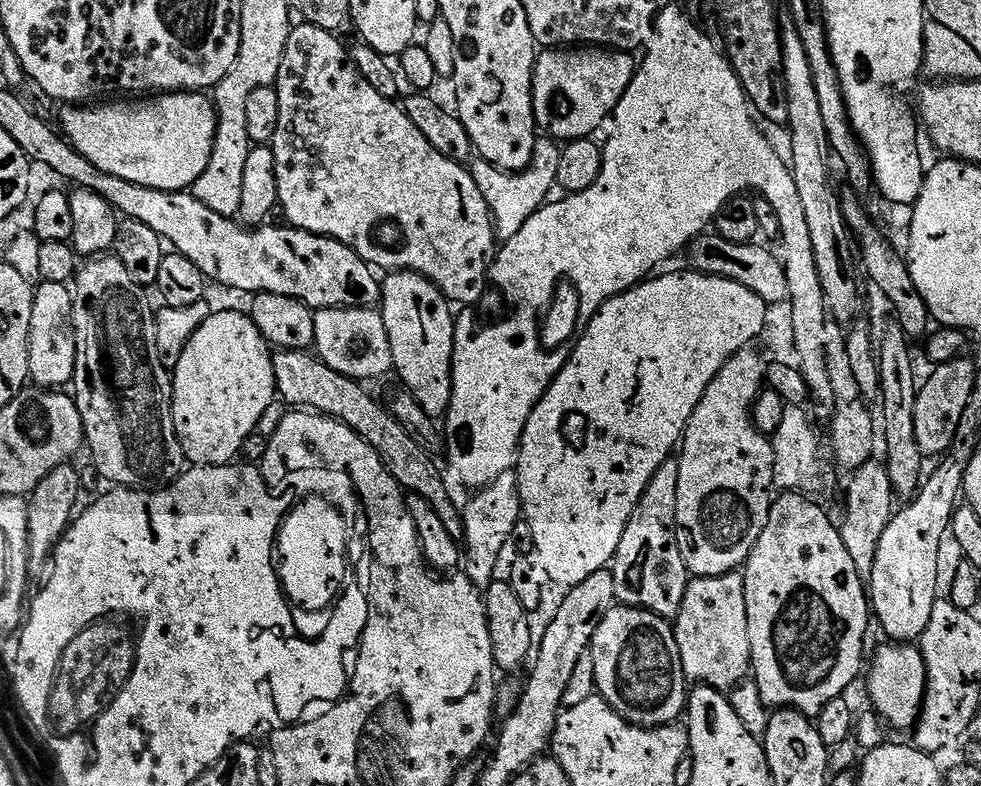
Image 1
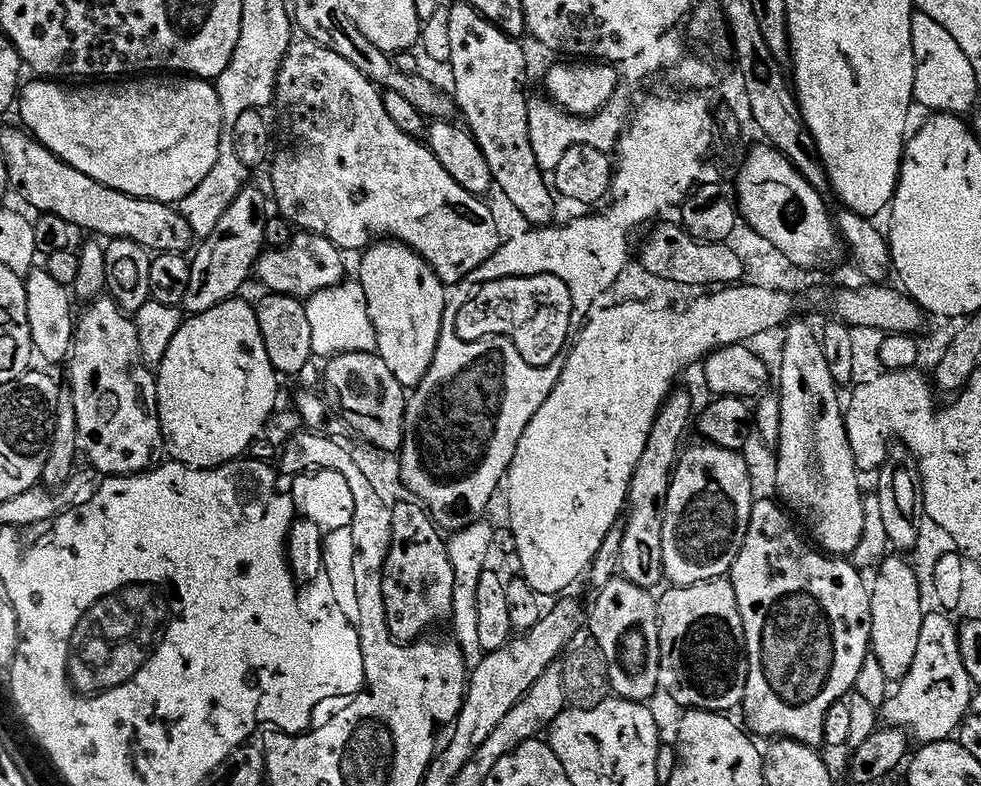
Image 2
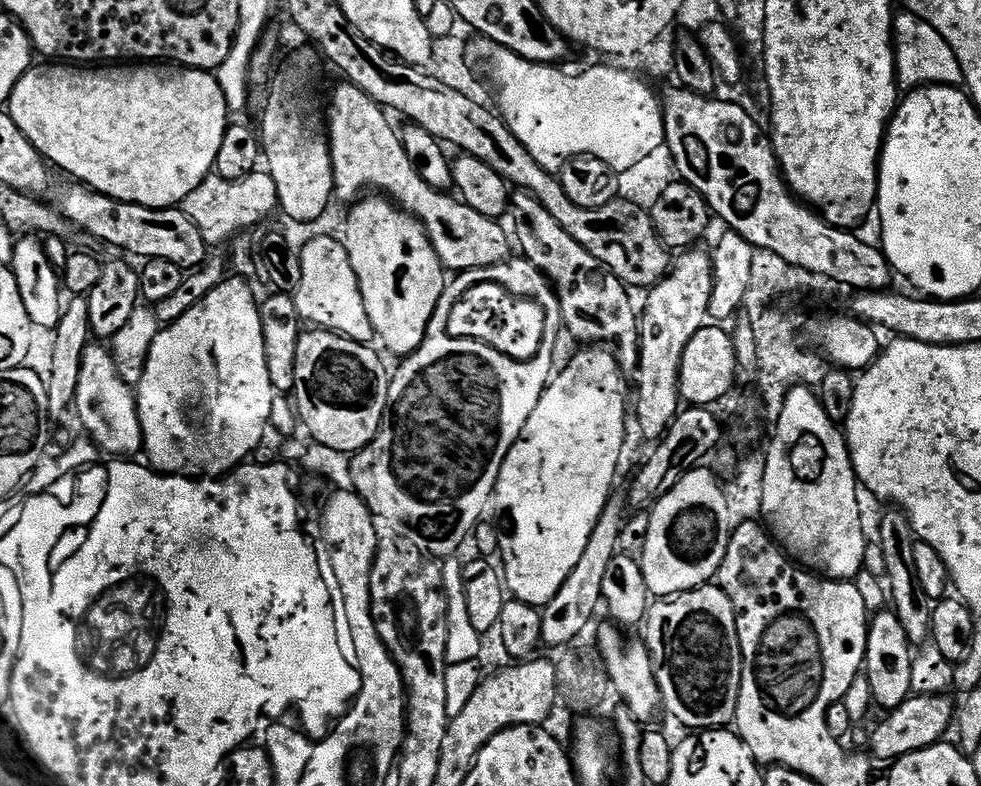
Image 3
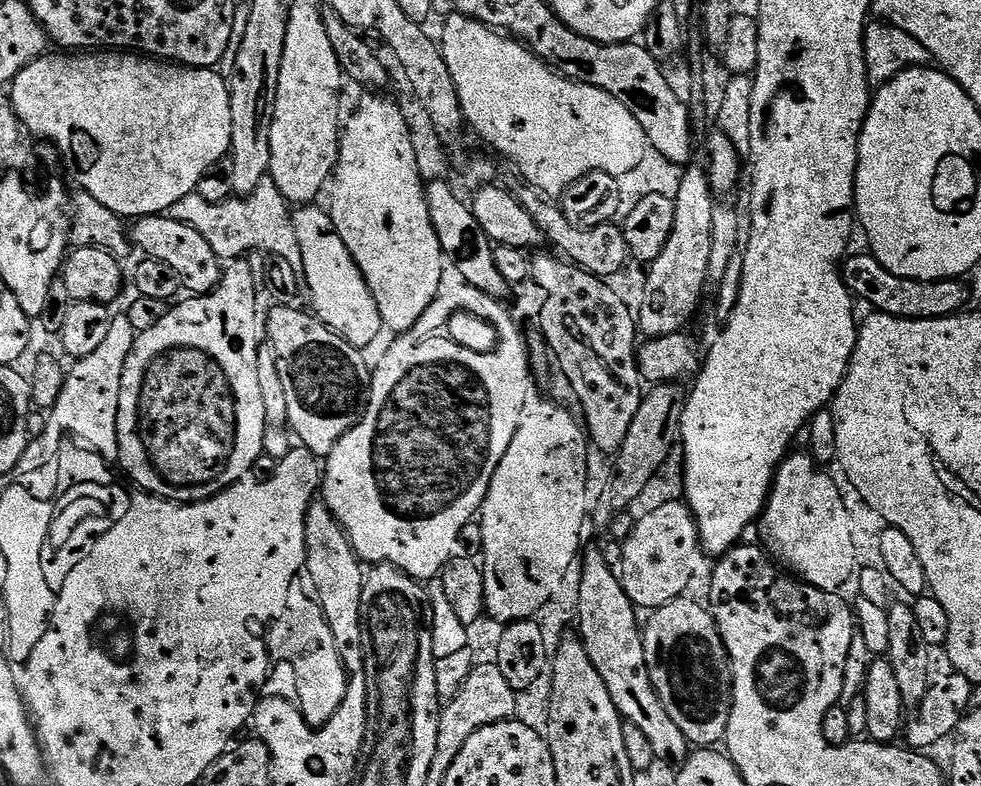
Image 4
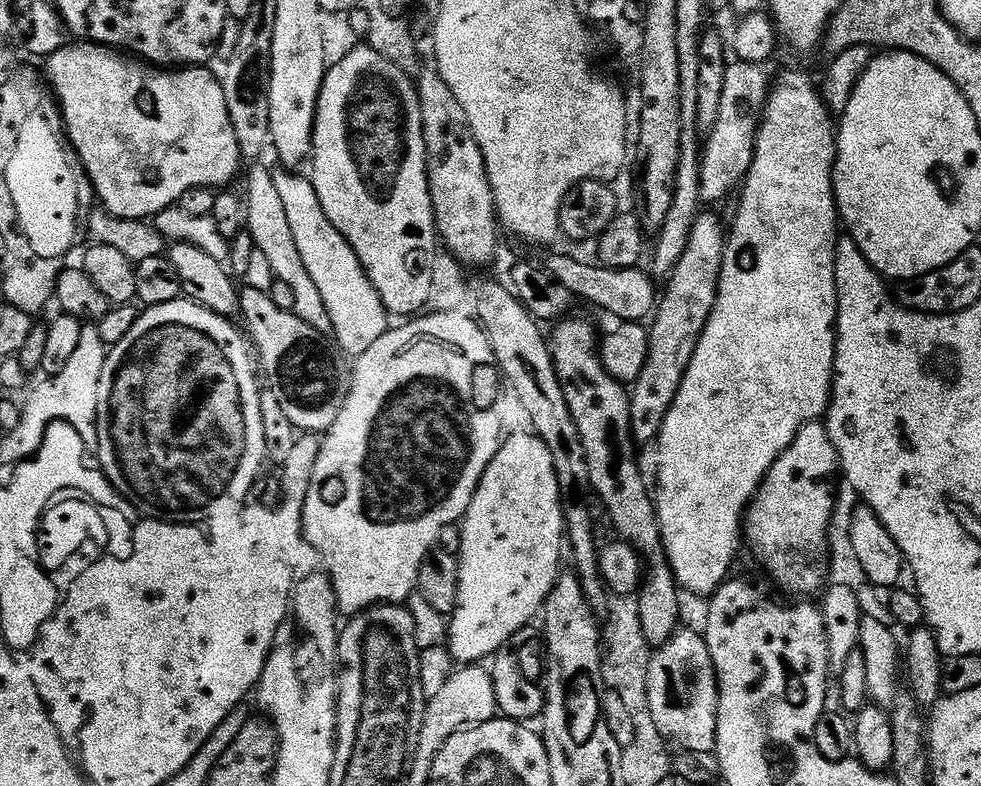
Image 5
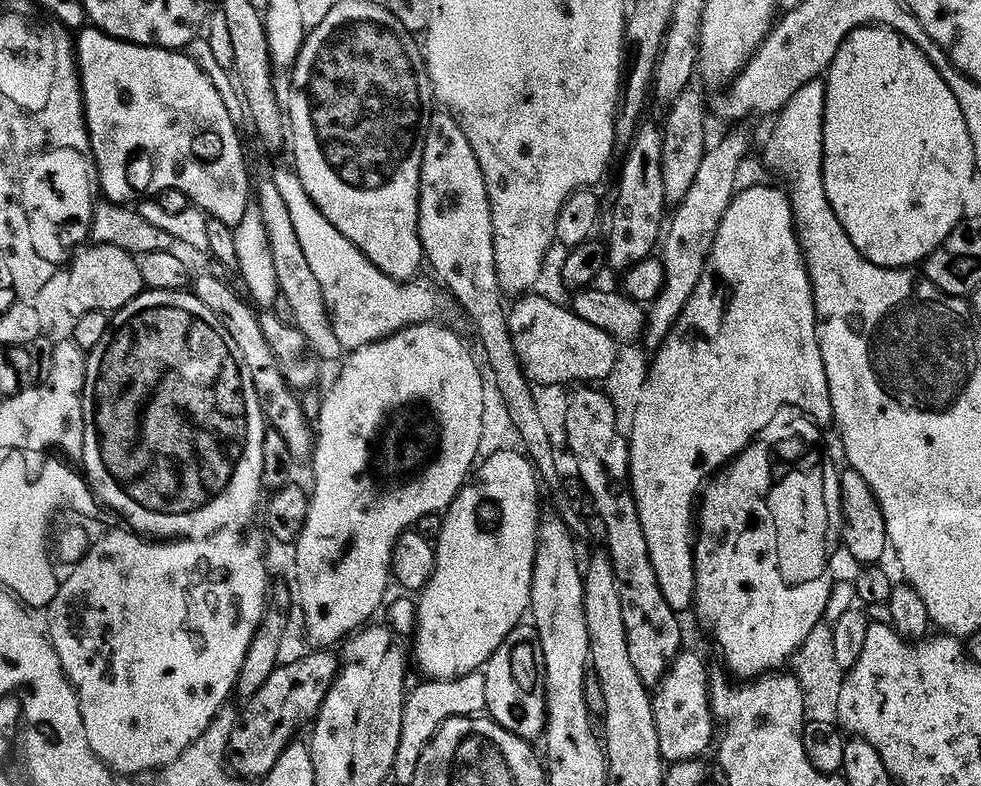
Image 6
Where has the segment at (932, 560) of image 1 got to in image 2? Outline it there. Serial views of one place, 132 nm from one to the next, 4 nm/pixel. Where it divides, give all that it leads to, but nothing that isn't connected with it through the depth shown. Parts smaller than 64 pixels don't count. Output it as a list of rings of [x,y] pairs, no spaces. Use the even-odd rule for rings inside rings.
[[[892,554],[875,573],[876,581],[871,581],[872,597],[872,643],[870,645],[874,664],[884,671],[888,680],[900,682],[914,664],[918,649],[918,638],[926,615],[924,600],[920,597],[920,580],[916,572],[900,554]]]

